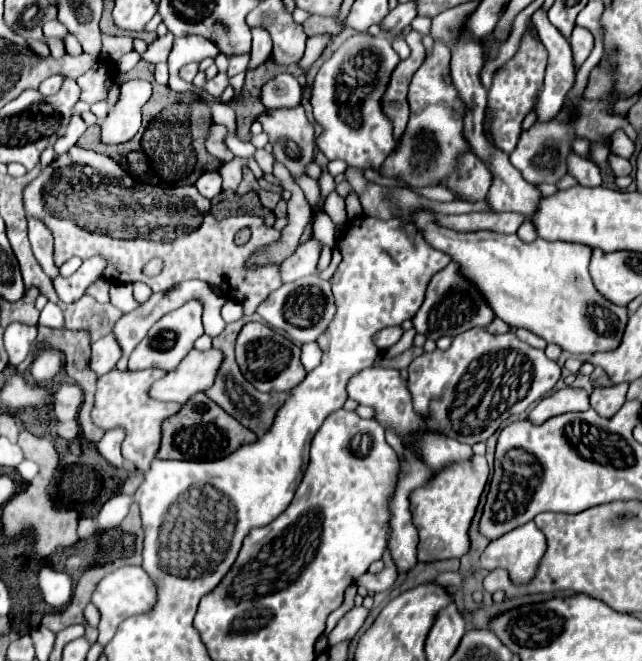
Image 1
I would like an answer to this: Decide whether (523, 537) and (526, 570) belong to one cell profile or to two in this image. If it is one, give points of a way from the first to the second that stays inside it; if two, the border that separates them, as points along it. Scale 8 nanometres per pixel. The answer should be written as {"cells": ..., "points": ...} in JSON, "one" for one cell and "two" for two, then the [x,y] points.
{"cells":"one","points":[[528,555]]}

